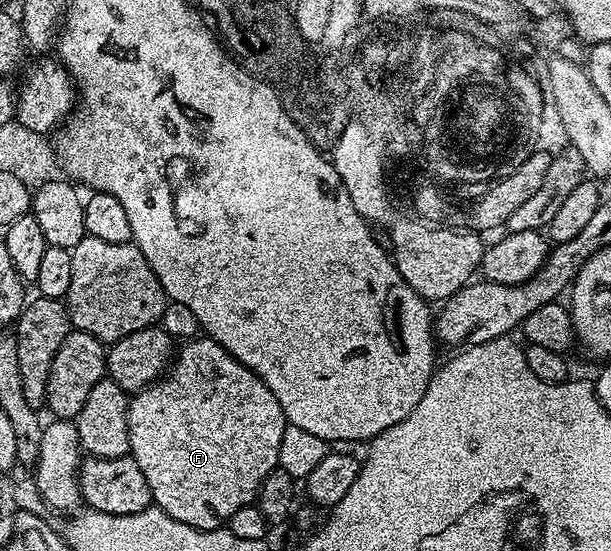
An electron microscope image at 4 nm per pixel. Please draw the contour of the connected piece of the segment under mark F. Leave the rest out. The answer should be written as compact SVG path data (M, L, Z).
M198 336L195 342L190 342L186 347L177 351L176 357L171 361L167 371L158 381L150 386L146 386L137 391L129 399L128 408L128 444L130 445L129 457L140 464L140 472L144 472L144 480L148 480L148 488L153 505L159 510L163 510L168 516L172 516L174 522L183 522L192 528L210 530L218 527L225 527L227 520L240 508L251 505L258 497L260 484L264 484L264 476L272 472L278 466L278 453L280 452L280 442L284 438L284 432L287 428L286 417L280 408L280 400L268 392L268 384L260 380L236 356L229 354L224 347L216 344L216 340L205 336Z

